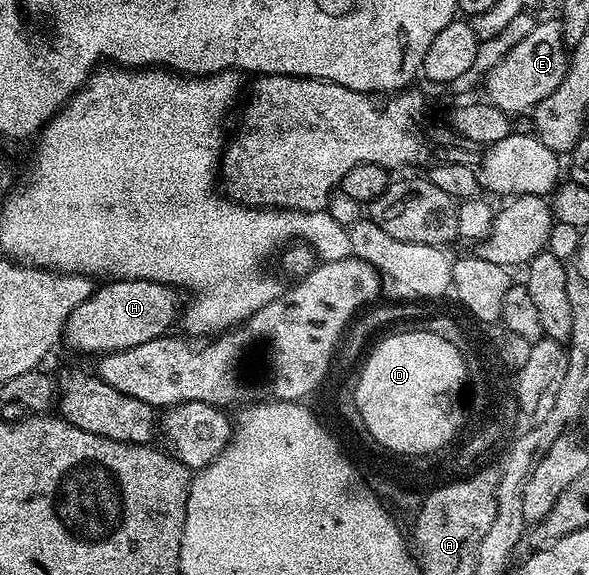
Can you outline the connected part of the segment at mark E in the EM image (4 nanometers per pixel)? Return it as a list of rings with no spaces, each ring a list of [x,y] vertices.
[[[555,20],[555,22],[539,22],[527,35],[524,36],[520,42],[515,42],[511,46],[511,51],[492,68],[487,74],[487,94],[485,94],[486,101],[495,105],[501,112],[510,116],[526,115],[528,112],[534,111],[537,104],[541,104],[541,100],[545,100],[545,96],[549,96],[549,92],[557,92],[557,84],[561,84],[567,75],[567,68],[569,65],[569,50],[563,45],[563,24],[562,21]]]

